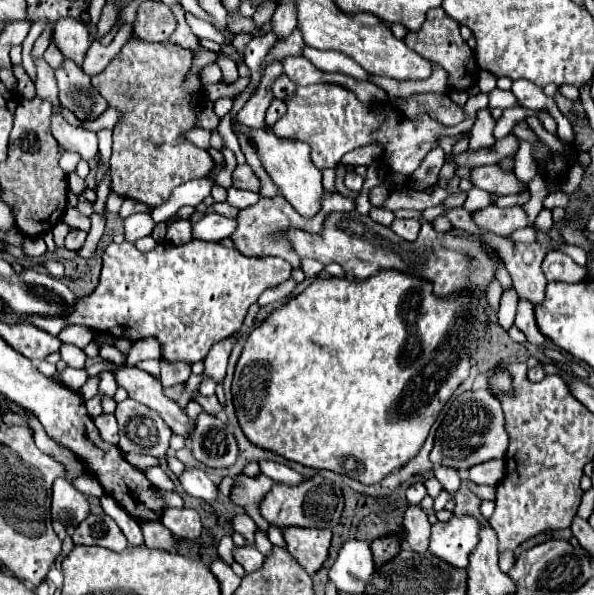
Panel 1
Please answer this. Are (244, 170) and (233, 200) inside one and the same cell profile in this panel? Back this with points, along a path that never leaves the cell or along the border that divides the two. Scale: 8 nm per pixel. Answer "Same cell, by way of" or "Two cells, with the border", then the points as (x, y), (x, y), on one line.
Two cells, with the border (232, 186), (235, 186), (240, 190), (251, 190), (252, 192), (259, 193)

